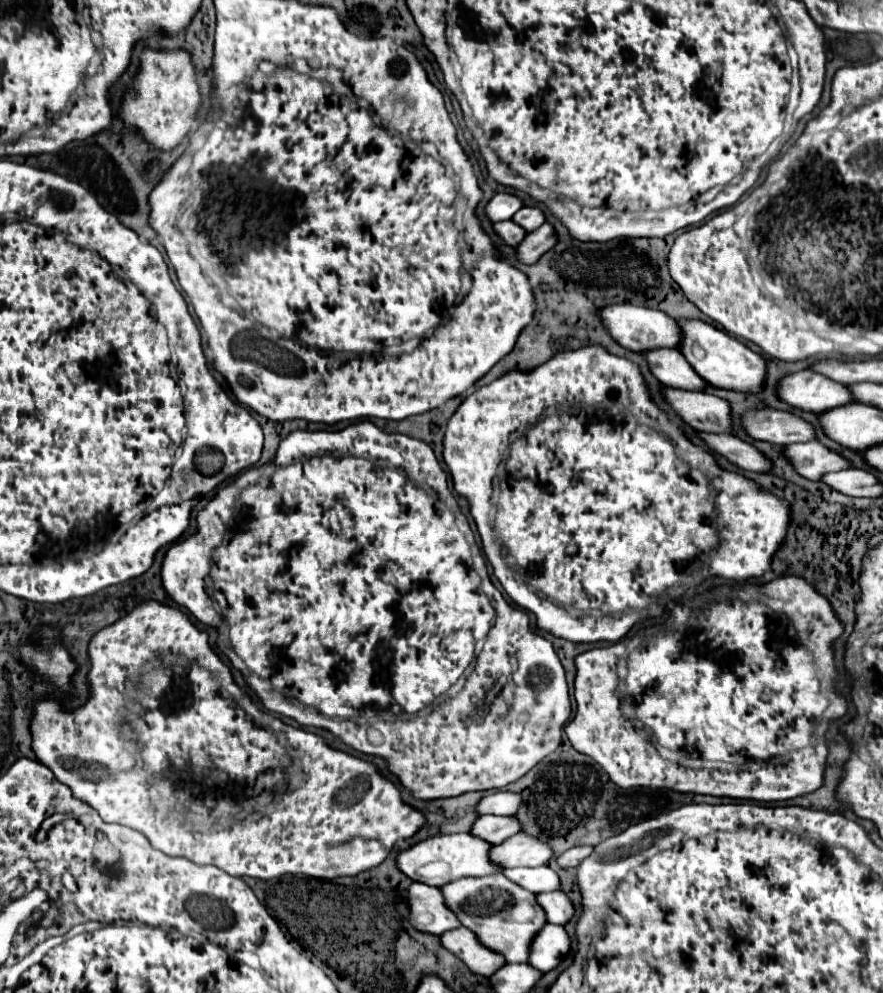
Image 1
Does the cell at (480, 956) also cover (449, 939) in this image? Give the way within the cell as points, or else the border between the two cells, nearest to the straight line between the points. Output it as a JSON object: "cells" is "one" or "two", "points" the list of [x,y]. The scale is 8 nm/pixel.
{"cells":"one","points":[[477,953]]}

